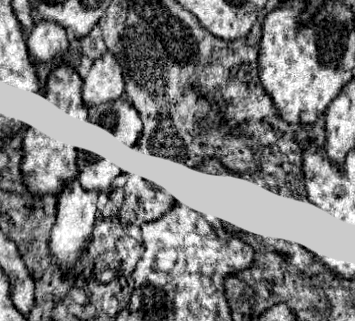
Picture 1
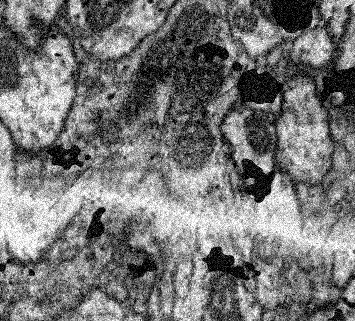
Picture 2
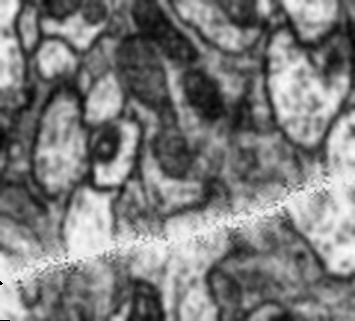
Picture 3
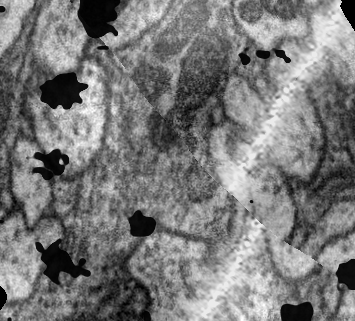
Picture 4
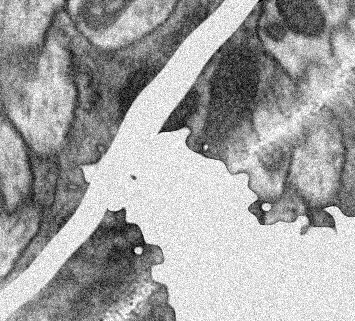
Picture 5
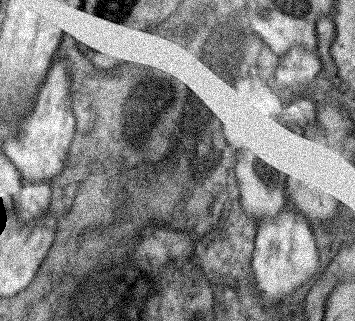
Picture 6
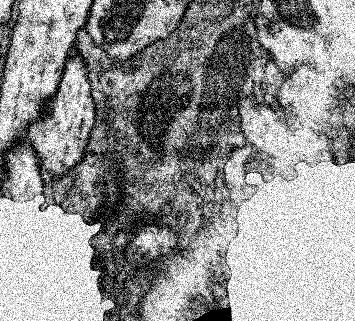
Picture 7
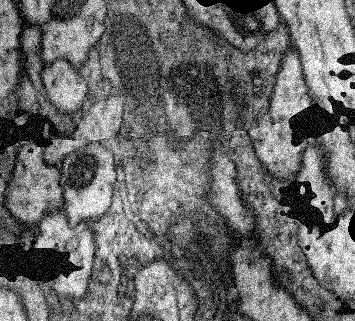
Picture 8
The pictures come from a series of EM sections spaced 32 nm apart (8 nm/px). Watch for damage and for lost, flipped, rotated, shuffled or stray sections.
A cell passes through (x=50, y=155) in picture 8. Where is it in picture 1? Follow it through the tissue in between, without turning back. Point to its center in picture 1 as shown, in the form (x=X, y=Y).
(x=105, y=81)

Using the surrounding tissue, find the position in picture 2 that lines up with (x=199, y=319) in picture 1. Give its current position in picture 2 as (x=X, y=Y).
(x=177, y=307)

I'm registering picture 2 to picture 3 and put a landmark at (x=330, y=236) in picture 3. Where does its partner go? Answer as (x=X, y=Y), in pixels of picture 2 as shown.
(x=39, y=226)

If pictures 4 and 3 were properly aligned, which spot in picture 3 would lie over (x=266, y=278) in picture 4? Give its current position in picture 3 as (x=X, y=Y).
(x=96, y=274)

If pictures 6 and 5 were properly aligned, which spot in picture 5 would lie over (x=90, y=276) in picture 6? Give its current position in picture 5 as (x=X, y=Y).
(x=94, y=287)

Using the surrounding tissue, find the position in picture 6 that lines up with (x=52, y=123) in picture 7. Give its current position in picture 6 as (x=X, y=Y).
(x=28, y=143)

